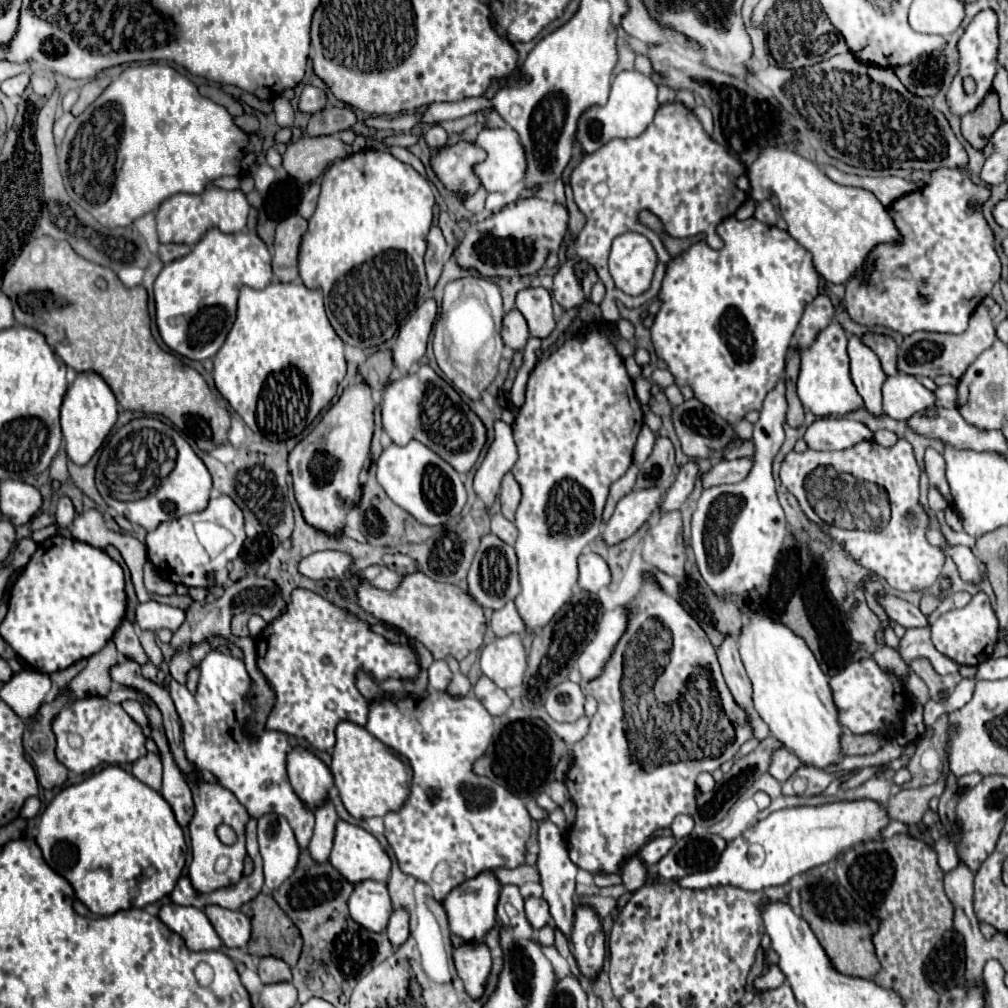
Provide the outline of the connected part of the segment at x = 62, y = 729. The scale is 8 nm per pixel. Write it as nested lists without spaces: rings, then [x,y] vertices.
[[[84,698],[62,708],[52,728],[56,734],[56,758],[76,774],[90,772],[100,764],[126,766],[148,754],[148,738],[140,724],[134,722],[120,704],[112,704],[106,698]]]

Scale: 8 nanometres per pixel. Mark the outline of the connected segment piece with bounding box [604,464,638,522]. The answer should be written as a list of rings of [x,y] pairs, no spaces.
[[[632,464],[628,468],[628,472],[616,480],[612,486],[610,486],[610,494],[608,494],[608,502],[606,502],[606,508],[604,508],[604,522],[608,522],[608,518],[612,516],[612,510],[616,508],[616,502],[628,494],[632,488],[634,488],[634,482],[636,482],[636,474],[638,474],[638,466]]]

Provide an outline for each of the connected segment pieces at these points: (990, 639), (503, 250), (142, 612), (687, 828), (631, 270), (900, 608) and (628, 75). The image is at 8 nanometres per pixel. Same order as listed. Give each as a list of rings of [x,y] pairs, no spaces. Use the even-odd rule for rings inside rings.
[[[978,592],[970,600],[970,604],[966,604],[964,608],[942,614],[932,626],[932,642],[934,642],[936,650],[940,650],[942,654],[946,654],[948,658],[952,658],[958,664],[978,666],[984,660],[988,660],[998,642],[998,620],[990,606],[988,594]]]
[[[538,196],[518,200],[500,212],[490,214],[482,222],[470,226],[460,238],[456,248],[458,264],[462,268],[474,268],[482,276],[526,276],[536,274],[548,252],[556,252],[568,230],[568,210],[556,202],[542,200]]]
[[[148,600],[144,604],[138,604],[138,608],[136,608],[136,624],[142,630],[168,628],[168,630],[175,632],[184,620],[185,611],[182,608],[160,604],[156,600]]]
[[[680,814],[680,816],[674,818],[670,830],[672,830],[674,838],[684,838],[684,836],[688,836],[688,834],[692,832],[692,828],[694,828],[694,820],[692,820],[692,816]]]
[[[626,232],[612,242],[610,274],[612,274],[612,278],[620,290],[624,290],[630,296],[638,296],[644,292],[644,282],[650,282],[650,278],[646,278],[646,274],[652,274],[652,270],[646,270],[646,258],[658,258],[658,256],[656,256],[650,240],[642,234]]]
[[[884,596],[880,598],[880,604],[888,612],[890,620],[896,620],[904,628],[928,628],[928,616],[920,612],[920,608],[912,606],[906,600],[900,600],[896,596]]]
[[[636,70],[620,72],[612,82],[608,104],[598,106],[596,110],[588,110],[582,114],[580,124],[578,124],[578,132],[576,132],[576,142],[586,150],[586,154],[592,154],[612,138],[636,138],[636,136],[640,136],[648,128],[648,124],[652,122],[654,112],[658,110],[656,94],[658,94],[656,84],[648,76],[644,76]]]

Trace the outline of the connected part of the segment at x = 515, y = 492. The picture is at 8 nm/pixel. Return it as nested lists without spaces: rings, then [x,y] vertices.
[[[506,474],[500,488],[500,504],[502,504],[502,514],[508,520],[514,520],[514,512],[520,504],[520,498],[522,498],[522,492],[520,492],[518,482],[514,480],[512,474]]]

